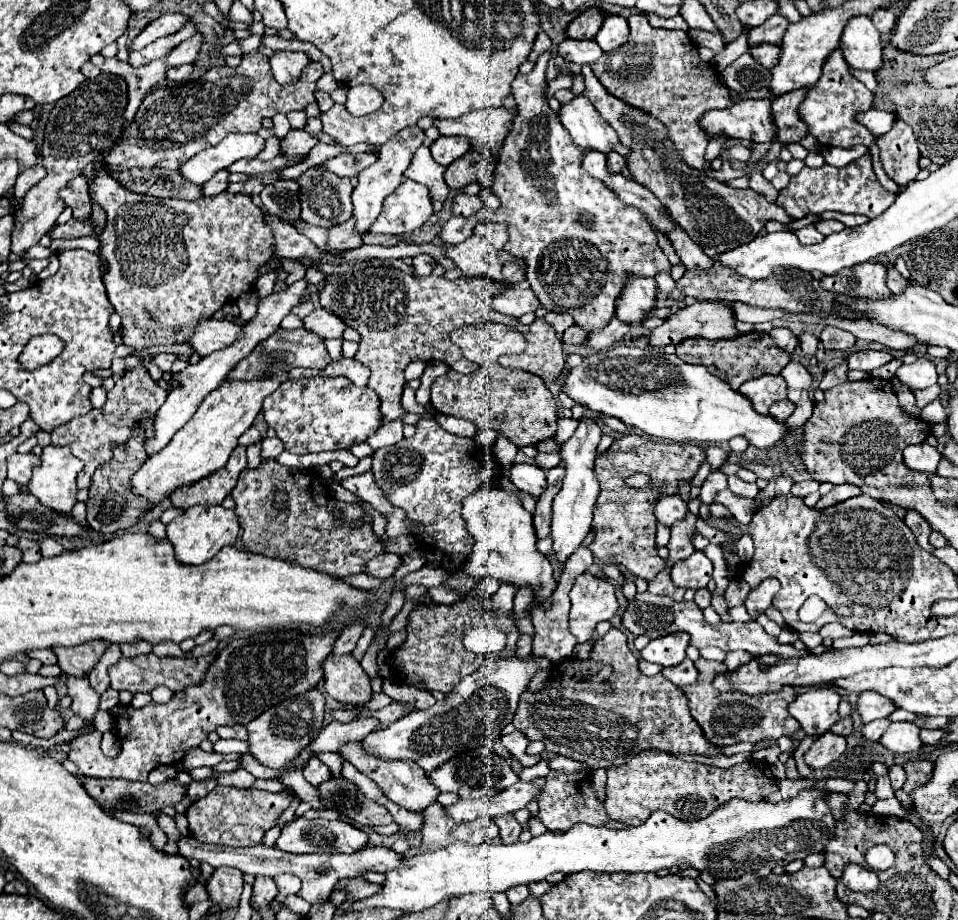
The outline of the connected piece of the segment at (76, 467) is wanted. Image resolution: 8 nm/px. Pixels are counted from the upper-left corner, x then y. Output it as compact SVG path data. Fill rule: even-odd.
M46 446L42 452L42 464L34 468L32 480L28 484L30 494L34 494L44 506L58 510L58 492L78 492L76 476L84 468L68 446Z

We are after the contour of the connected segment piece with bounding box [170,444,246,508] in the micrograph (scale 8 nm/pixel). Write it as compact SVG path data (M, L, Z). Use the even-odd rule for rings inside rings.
M238 444L232 450L232 456L224 468L220 468L218 472L212 472L212 476L206 476L204 480L192 482L176 490L174 496L170 496L172 506L190 508L194 504L204 504L204 506L222 504L222 500L236 486L236 480L244 468L246 468L246 446Z

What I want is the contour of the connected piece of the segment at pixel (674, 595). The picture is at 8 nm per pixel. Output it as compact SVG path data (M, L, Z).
M662 570L658 572L658 576L654 580L648 582L648 592L650 594L662 594L662 596L670 596L672 600L680 602L684 600L684 588L676 588L668 576L668 570Z

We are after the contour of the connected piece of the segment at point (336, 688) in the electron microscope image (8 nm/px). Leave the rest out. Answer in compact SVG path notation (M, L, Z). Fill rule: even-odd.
M328 656L322 664L326 692L338 702L362 708L372 700L372 686L360 662L348 656Z

